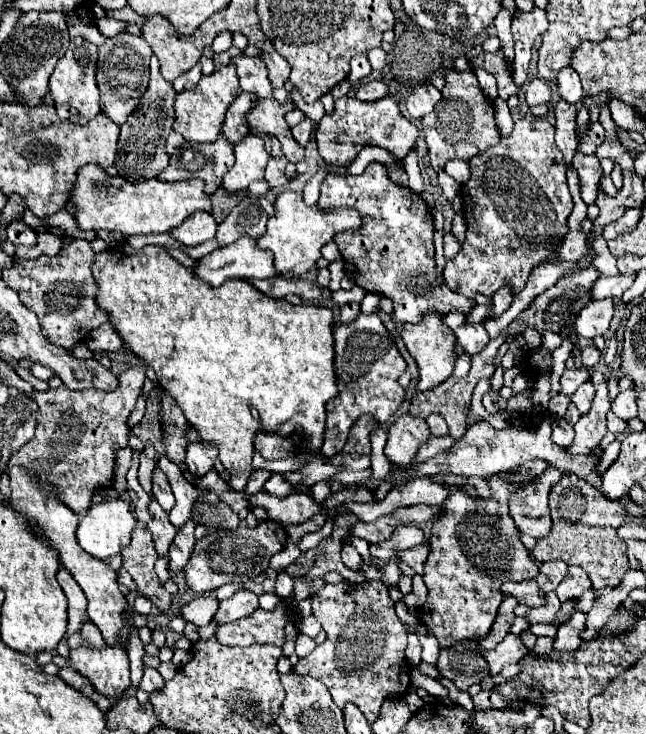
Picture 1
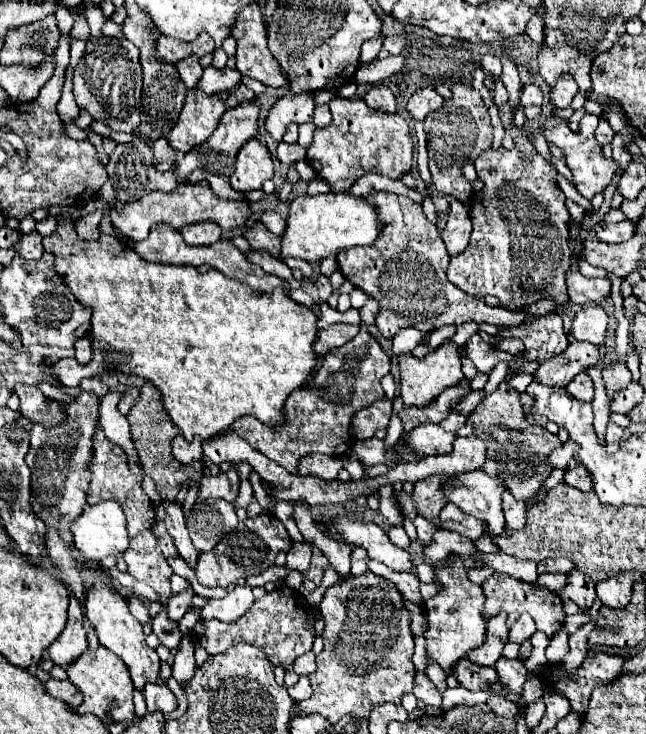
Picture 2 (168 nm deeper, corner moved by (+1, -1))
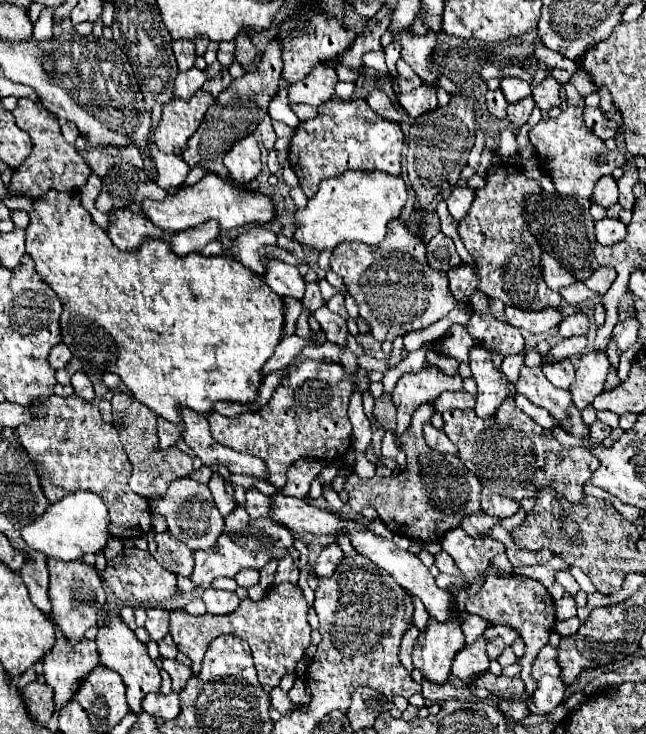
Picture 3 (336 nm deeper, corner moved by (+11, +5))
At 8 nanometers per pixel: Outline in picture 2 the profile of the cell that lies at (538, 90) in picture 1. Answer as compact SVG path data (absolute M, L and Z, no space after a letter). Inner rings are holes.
M526 84L522 88L522 98L520 98L522 106L530 106L530 104L542 104L542 90L538 88L538 84Z

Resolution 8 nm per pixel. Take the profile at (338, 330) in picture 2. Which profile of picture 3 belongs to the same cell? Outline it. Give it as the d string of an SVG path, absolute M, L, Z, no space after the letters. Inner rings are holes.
M314 316L310 318L310 330L312 330L312 336L310 336L310 338L300 338L300 336L296 336L296 334L284 336L282 342L276 346L276 352L272 354L272 358L270 358L268 364L264 366L264 374L276 372L276 370L280 370L280 368L286 368L286 366L294 360L294 356L300 354L302 348L316 344L316 336L322 332L322 328L320 328L320 324L316 322Z

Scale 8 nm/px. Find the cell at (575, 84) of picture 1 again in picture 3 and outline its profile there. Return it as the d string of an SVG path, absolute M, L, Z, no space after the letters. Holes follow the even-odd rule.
M548 76L540 84L532 86L532 98L540 106L540 110L560 106L560 84L552 76Z

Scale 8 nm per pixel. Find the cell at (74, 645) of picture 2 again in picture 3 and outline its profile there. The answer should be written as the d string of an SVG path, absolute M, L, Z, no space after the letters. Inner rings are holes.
M56 638L42 662L46 682L54 688L56 710L60 710L72 698L80 678L84 678L98 664L96 642L82 640L78 644L68 644L64 638Z

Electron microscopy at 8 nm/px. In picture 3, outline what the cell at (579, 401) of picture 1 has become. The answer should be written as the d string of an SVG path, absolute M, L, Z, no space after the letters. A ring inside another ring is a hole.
M562 360L558 364L546 364L542 366L542 370L548 376L548 380L558 388L570 388L572 380L576 378L576 370L570 360Z

